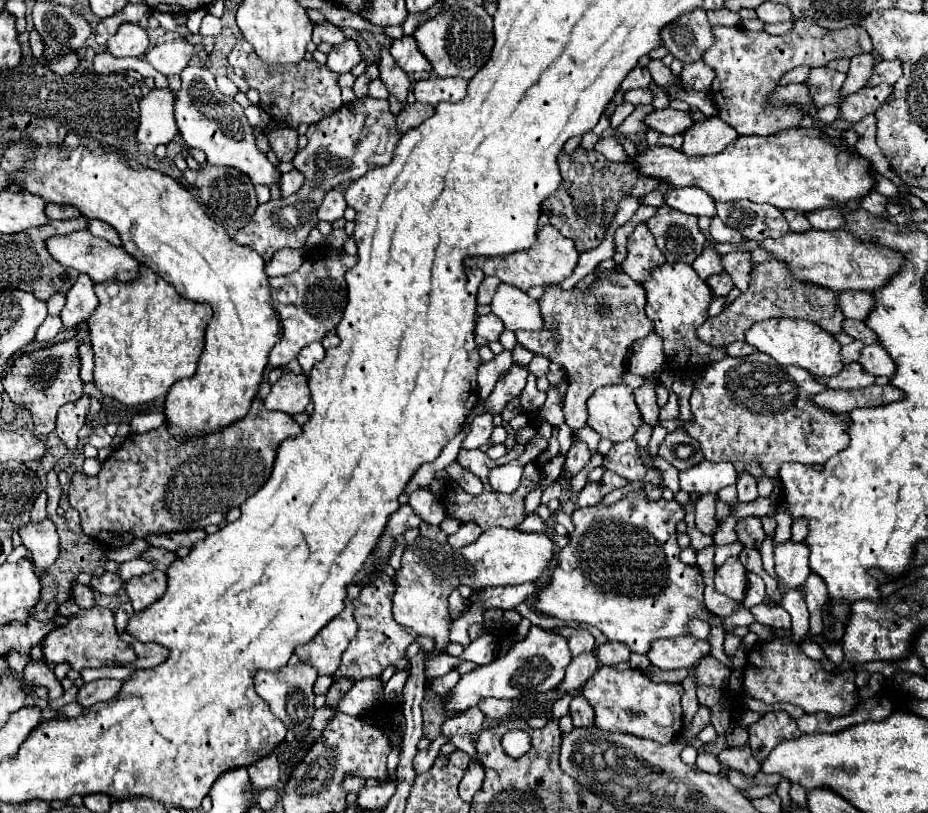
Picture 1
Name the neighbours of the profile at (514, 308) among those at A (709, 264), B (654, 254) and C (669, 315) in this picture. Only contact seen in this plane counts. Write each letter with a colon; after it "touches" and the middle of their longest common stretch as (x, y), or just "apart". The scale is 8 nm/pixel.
A: apart
B: apart
C: apart

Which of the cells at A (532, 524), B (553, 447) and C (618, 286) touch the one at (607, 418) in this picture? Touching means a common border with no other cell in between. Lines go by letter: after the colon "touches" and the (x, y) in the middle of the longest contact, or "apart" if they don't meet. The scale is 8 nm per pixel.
A: apart
B: apart
C: touches (593, 392)

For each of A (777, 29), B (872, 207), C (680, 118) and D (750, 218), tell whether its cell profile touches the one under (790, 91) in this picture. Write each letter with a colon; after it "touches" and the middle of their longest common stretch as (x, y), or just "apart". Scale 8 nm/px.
A: apart
B: apart
C: apart
D: apart

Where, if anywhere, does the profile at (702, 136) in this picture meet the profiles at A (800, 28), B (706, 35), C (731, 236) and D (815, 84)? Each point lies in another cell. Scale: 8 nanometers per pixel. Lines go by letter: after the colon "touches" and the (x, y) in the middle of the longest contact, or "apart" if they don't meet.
A: touches (729, 125)
B: apart
C: apart
D: apart

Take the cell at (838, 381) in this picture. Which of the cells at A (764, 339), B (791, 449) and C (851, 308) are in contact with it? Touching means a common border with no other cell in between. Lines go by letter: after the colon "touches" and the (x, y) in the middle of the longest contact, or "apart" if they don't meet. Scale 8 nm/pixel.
A: touches (833, 374)
B: touches (821, 383)
C: apart

